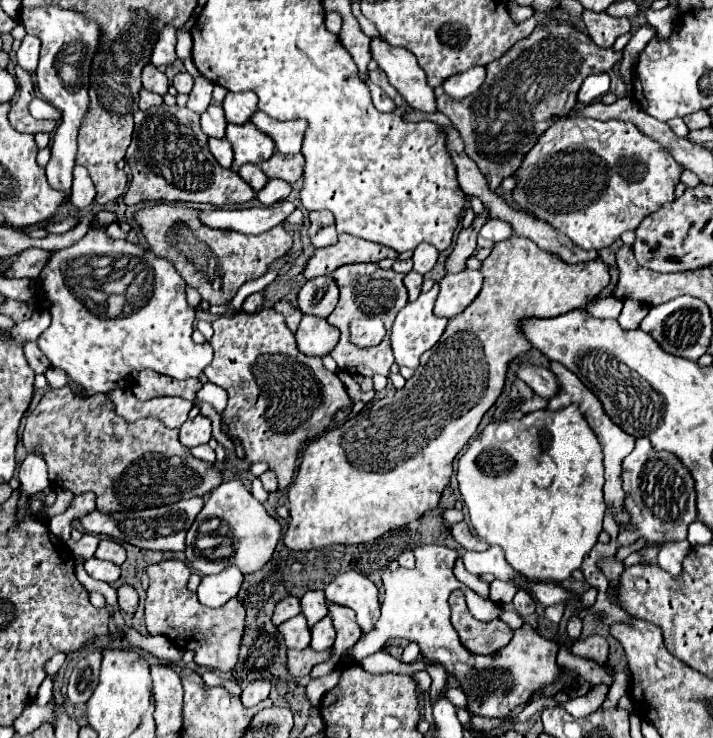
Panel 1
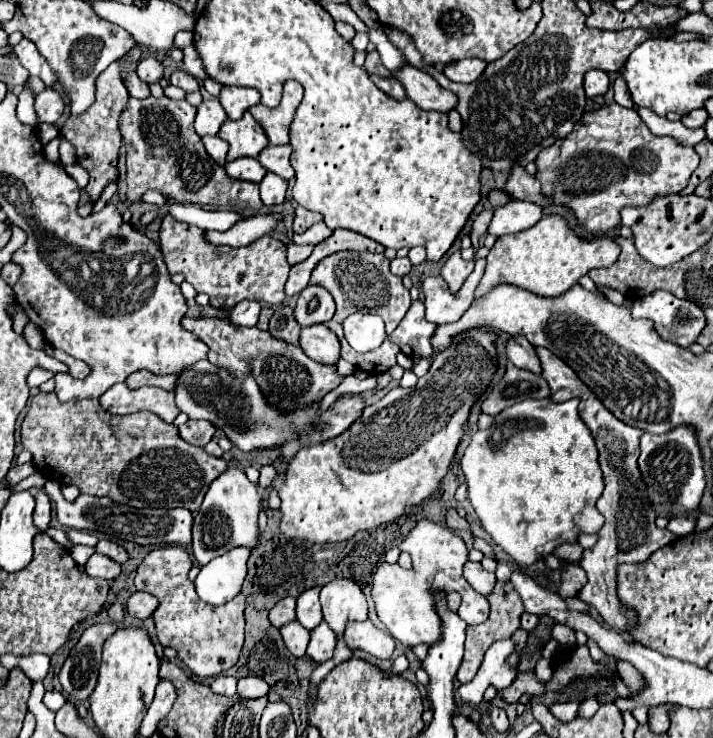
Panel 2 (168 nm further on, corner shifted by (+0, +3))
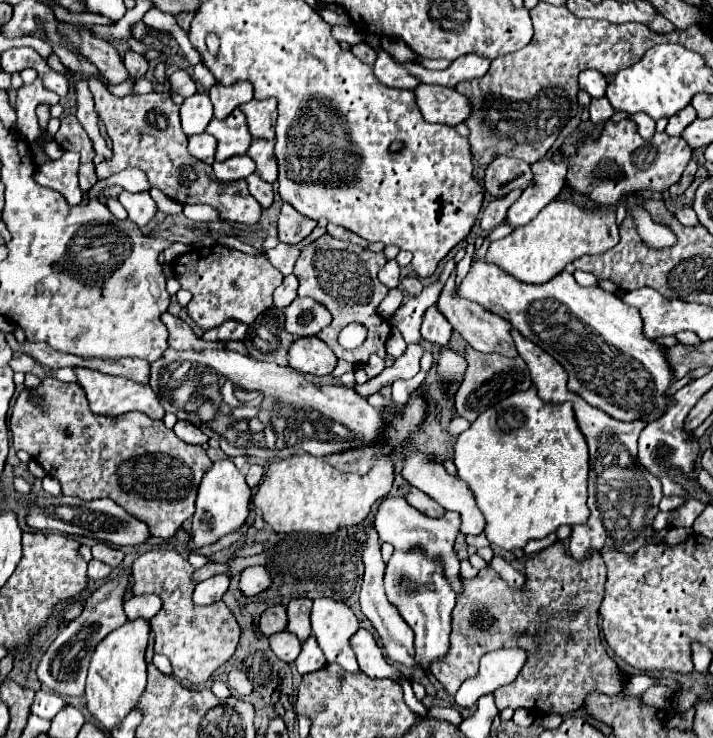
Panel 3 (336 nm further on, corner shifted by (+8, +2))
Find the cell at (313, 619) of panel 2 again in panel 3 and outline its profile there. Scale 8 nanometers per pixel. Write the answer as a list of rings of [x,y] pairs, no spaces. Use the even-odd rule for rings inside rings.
[[[298,598],[288,604],[288,632],[296,634],[300,642],[310,636],[310,608],[312,600]]]

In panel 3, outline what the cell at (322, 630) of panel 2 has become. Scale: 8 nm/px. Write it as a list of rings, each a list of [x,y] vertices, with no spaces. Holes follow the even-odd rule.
[[[310,636],[304,644],[302,644],[302,652],[300,656],[296,658],[296,670],[304,676],[304,674],[310,674],[310,672],[316,672],[320,668],[326,666],[326,658],[322,654],[322,650],[318,648],[316,644],[316,638]]]

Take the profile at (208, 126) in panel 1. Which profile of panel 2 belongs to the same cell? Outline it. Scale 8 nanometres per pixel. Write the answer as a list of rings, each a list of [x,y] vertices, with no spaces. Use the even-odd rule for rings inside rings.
[[[208,97],[198,107],[198,115],[196,115],[196,121],[194,121],[194,129],[196,129],[198,135],[218,135],[222,123],[226,119],[228,117],[226,117],[220,101],[214,99],[214,97]]]

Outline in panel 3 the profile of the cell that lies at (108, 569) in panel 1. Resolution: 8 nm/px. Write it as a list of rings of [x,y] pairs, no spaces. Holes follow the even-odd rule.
[[[90,560],[88,562],[88,576],[92,580],[104,580],[104,578],[110,576],[110,572],[112,572],[112,568],[102,564],[102,562],[98,562],[98,560]]]

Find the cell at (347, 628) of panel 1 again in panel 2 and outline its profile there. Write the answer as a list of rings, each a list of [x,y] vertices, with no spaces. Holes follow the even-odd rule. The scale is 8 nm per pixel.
[[[352,621],[352,625],[344,629],[344,641],[350,649],[358,647],[378,659],[388,659],[388,643],[394,639],[388,633],[376,629],[370,621]]]

